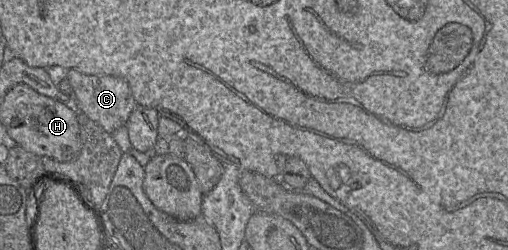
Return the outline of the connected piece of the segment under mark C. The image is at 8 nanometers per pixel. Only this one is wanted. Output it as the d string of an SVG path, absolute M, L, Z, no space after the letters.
M69 69L66 79L72 88L74 107L78 113L99 124L109 134L121 126L126 126L136 102L124 79L111 75L88 75L76 69Z

